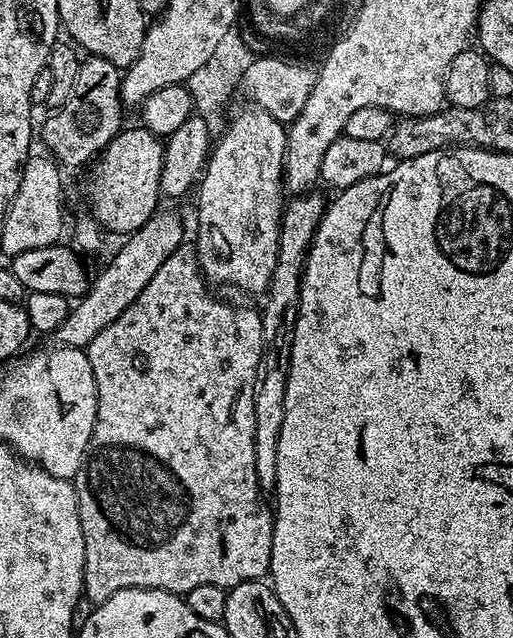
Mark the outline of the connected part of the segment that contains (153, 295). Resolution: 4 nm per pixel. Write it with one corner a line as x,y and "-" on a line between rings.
184,243
180,247
176,247
176,251
172,251
172,255
168,255
168,259
164,259
160,271
156,271
156,275
152,275
152,283
148,283
148,287
144,287
144,291
140,291
140,295
136,295
136,303
132,303
132,307
128,307
128,311
124,311
124,315
120,315
120,319
116,319
116,323
108,323
108,327
104,327
104,331
100,331
100,335
96,335
96,339
92,339
92,343
85,348
88,363
92,363
92,375
96,379
98,410
96,411
94,430
90,436
90,446
86,448
86,460
83,461
82,469
77,477
73,478
73,482
80,507
80,527
84,531
82,591
85,600
90,600
91,606
103,605
108,599
112,599
112,595
116,595
116,591
124,591
125,589
162,589
166,593
185,595
188,591
192,591
192,587
201,587
203,583
212,583
216,587
229,591
245,581
257,581
265,578
270,572
274,515
271,506
267,502
266,505
262,502
264,490
258,486
256,477
256,415
254,414
254,384
258,378
258,364
262,362
262,314
257,308
249,309
246,305
229,305
228,302
213,297
209,288
211,289
211,286
202,276
202,268
198,265
197,248
193,244

